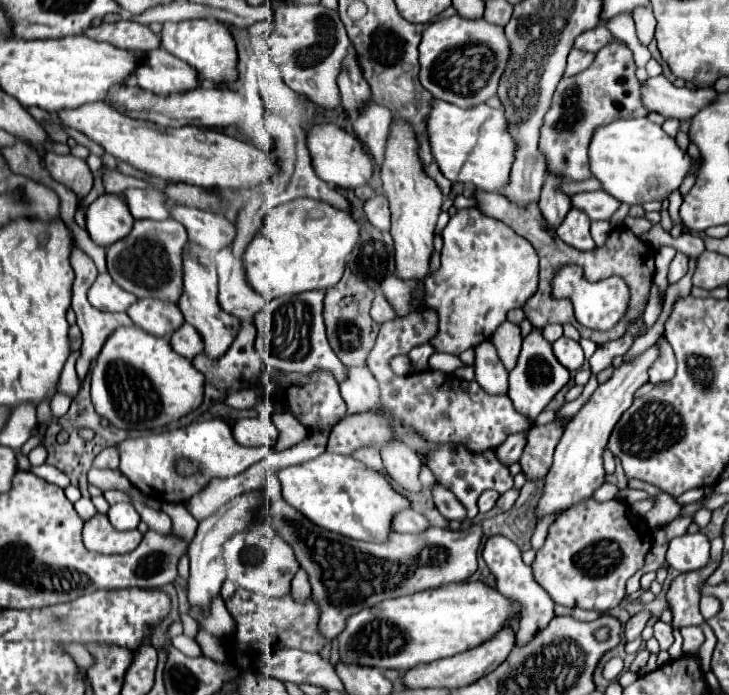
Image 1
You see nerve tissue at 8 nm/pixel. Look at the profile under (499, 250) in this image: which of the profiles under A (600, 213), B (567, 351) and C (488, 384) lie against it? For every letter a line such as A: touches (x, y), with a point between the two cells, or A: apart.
A: apart
B: apart
C: touches (481, 342)

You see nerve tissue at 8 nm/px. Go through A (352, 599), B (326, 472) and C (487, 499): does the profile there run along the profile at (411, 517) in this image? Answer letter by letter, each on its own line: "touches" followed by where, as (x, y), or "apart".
A: touches (411, 533)
B: touches (396, 513)
C: apart

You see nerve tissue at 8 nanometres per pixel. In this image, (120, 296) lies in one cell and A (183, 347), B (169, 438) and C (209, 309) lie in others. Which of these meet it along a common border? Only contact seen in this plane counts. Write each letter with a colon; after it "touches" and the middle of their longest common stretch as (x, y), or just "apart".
A: apart
B: apart
C: apart

